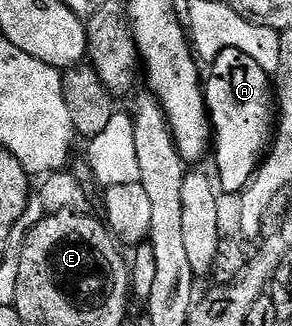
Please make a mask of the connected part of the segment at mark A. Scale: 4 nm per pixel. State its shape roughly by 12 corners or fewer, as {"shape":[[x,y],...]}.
{"shape":[[226,48],[203,90],[220,164],[240,195],[274,137],[274,85]]}

